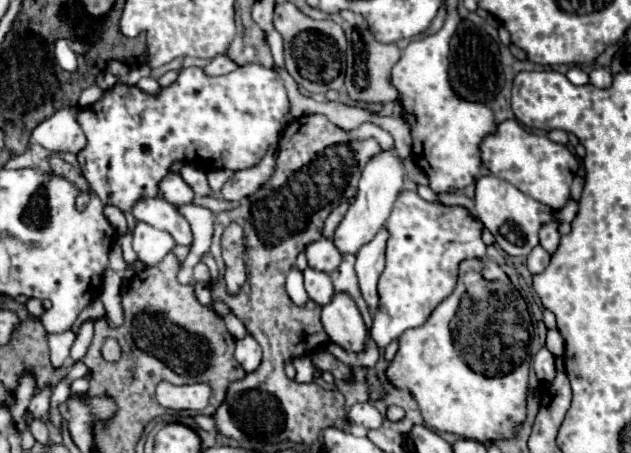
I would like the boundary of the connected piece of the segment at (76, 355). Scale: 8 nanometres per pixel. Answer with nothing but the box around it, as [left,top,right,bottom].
[70,320,94,362]

